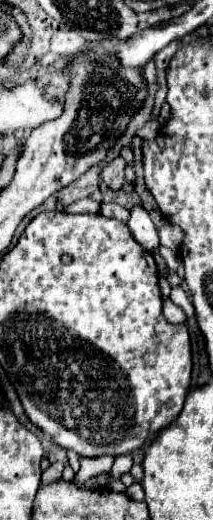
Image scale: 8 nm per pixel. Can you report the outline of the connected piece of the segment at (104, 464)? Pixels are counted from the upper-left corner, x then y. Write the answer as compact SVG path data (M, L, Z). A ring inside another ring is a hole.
M102 455L102 457L82 457L80 459L80 471L74 475L74 483L76 485L82 485L86 483L90 477L96 477L96 475L102 475L102 473L108 473L112 469L112 463L114 463L114 457L112 455Z

